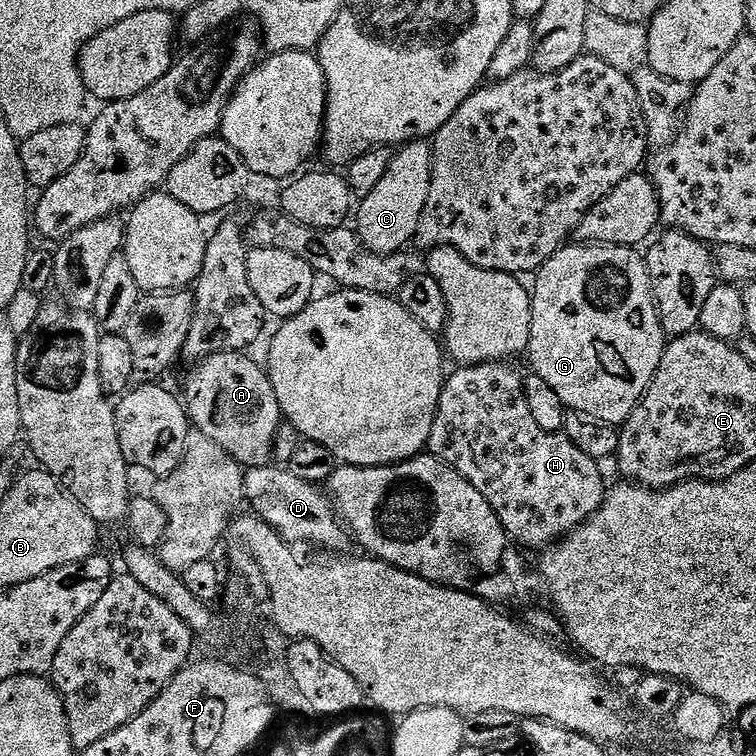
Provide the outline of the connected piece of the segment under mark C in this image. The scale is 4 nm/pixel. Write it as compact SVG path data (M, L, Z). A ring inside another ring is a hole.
M409 142L393 155L382 182L374 186L369 196L359 201L354 212L355 231L360 241L371 250L387 254L407 249L413 243L422 210L426 210L426 198L430 198L432 181L432 150L427 143Z

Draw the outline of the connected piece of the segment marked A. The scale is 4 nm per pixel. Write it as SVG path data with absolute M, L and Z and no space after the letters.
M217 352L207 360L199 361L196 373L184 384L183 399L189 421L194 425L195 431L201 436L210 438L226 454L230 454L245 469L266 468L273 463L272 443L276 432L282 423L278 394L274 394L274 386L270 382L267 371L260 368L244 352Z

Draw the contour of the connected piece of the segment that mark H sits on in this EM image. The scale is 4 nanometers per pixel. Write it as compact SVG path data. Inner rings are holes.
M508 362L471 364L469 366L457 367L455 370L457 372L453 376L451 373L445 379L444 389L440 395L438 410L436 411L436 421L430 430L427 451L435 456L437 460L441 460L442 463L450 465L458 474L462 474L462 478L466 478L466 482L470 482L470 486L474 486L474 490L478 490L478 494L482 494L482 498L486 498L486 502L490 502L494 514L498 514L498 522L502 522L502 526L508 531L509 537L517 545L523 546L525 549L540 548L539 550L544 550L563 540L564 537L570 535L576 528L581 528L604 505L606 483L601 475L598 474L596 461L588 457L582 450L575 448L567 436L558 432L544 432L542 426L538 426L538 422L534 422L534 414L530 414L528 396L524 393L525 377L523 375L519 376L508 365Z

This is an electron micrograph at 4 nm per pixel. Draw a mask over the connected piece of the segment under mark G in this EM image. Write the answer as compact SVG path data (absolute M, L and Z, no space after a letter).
M576 242L571 246L565 246L560 251L555 252L540 269L535 277L535 280L537 279L536 289L533 287L530 292L532 297L532 329L530 330L526 359L532 363L532 368L536 371L533 373L543 384L550 386L550 390L554 390L554 394L558 394L558 398L562 398L565 409L582 410L586 414L594 414L594 418L602 418L602 422L610 422L617 426L623 425L628 415L634 411L644 397L644 393L648 391L666 347L664 328L660 324L660 313L656 311L656 300L652 296L652 283L648 277L648 265L645 257L641 253L639 256L636 252L639 251L635 247L617 246L615 244Z

